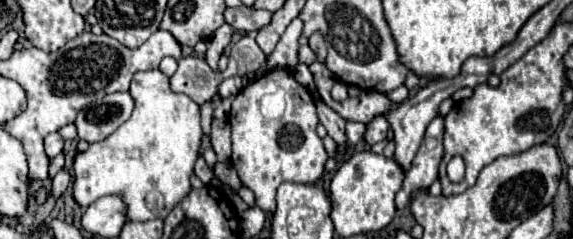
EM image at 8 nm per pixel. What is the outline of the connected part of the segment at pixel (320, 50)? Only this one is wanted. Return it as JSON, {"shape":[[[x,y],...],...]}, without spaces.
{"shape":[[[314,32],[314,34],[308,38],[308,46],[310,46],[312,52],[316,54],[316,60],[318,60],[318,62],[324,62],[324,60],[326,60],[326,46],[324,46],[324,40],[322,40],[322,34],[320,34],[320,32]]]}

